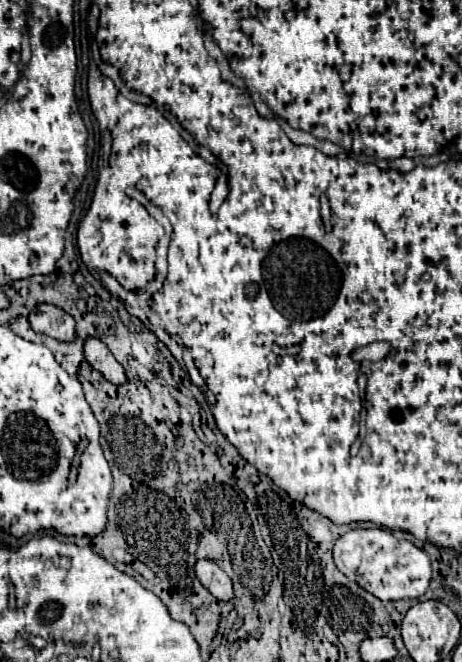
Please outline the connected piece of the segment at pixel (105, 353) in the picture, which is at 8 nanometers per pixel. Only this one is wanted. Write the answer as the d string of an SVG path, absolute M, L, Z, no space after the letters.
M88 337L84 341L84 357L88 361L88 365L92 369L98 369L110 383L120 385L126 381L124 369L120 367L120 363L114 359L114 355L110 353L110 349L96 337Z

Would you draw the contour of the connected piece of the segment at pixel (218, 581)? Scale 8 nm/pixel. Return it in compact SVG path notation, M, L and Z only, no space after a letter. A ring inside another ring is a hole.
M198 559L194 563L194 573L198 577L198 581L220 601L228 601L234 597L232 591L232 581L230 577L218 567L218 563L210 561L210 559Z

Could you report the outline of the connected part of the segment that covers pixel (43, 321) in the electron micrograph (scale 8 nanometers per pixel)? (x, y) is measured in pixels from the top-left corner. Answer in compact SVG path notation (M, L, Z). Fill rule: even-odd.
M36 305L28 317L30 327L36 333L44 333L58 341L72 341L76 337L74 333L74 319L64 313L60 307L54 305Z

